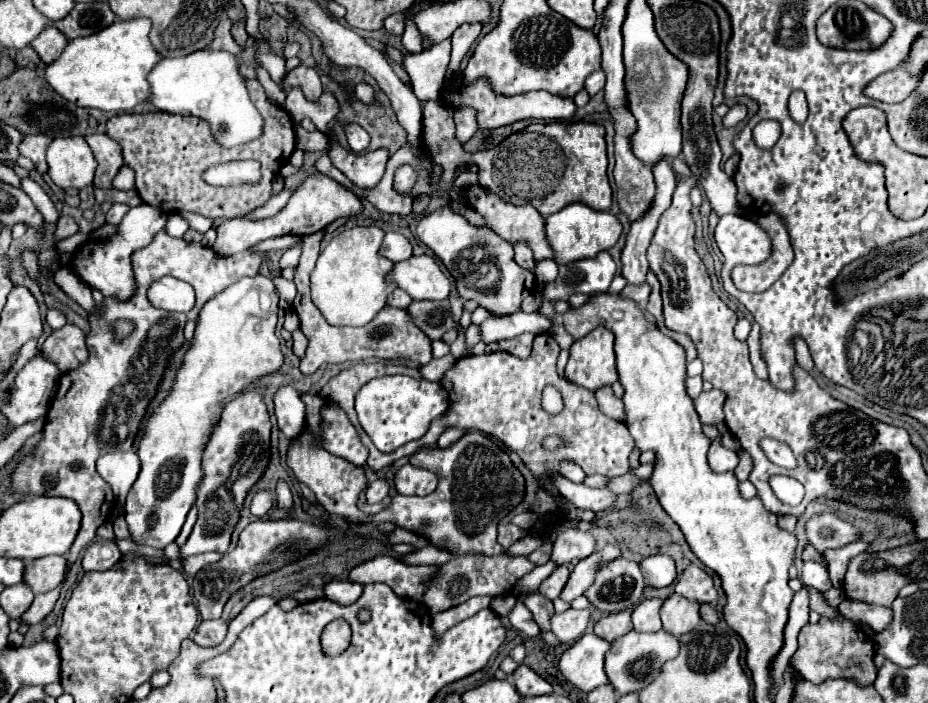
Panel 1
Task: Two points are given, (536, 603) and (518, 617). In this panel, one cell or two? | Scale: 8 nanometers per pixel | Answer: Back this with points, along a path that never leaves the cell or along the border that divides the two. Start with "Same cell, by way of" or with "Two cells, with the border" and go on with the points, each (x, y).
Two cells, with the border (522, 600), (526, 608), (532, 613), (533, 619), (540, 627), (541, 632)

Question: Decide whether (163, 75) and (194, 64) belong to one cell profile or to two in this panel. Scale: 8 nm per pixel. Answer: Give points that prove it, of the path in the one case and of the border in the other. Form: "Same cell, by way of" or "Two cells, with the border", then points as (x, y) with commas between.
Same cell, by way of (178, 70)

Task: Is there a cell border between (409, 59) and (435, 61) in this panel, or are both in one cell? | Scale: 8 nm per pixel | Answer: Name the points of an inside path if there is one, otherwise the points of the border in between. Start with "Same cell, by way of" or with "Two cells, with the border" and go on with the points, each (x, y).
Same cell, by way of (422, 60)

